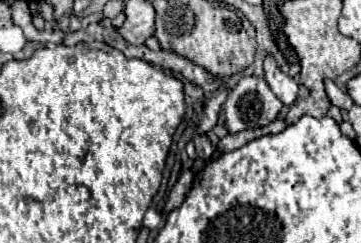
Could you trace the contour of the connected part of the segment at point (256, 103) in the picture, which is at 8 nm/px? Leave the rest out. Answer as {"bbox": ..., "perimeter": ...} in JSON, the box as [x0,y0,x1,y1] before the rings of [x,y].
{"bbox":[219,77,283,133],"perimeter":[[[243,77],[231,91],[221,107],[219,123],[229,129],[229,133],[239,133],[245,129],[257,129],[269,125],[277,119],[283,103],[269,89],[263,77]]]}

